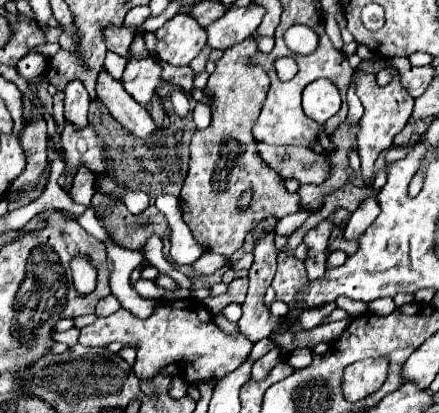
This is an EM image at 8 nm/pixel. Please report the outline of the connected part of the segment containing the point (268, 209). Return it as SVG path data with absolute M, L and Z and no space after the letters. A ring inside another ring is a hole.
M246 39L240 45L224 51L216 61L216 69L208 79L206 91L212 95L212 123L210 127L196 131L190 141L190 169L180 191L182 219L190 227L196 241L214 253L230 257L244 243L252 225L268 215L286 217L298 211L298 193L290 195L284 189L278 173L270 169L256 153L256 141L252 125L258 117L262 101L266 99L270 79L262 67L250 67L248 57L258 51L254 39ZM246 189L254 189L252 203L246 211L238 209L238 199Z

